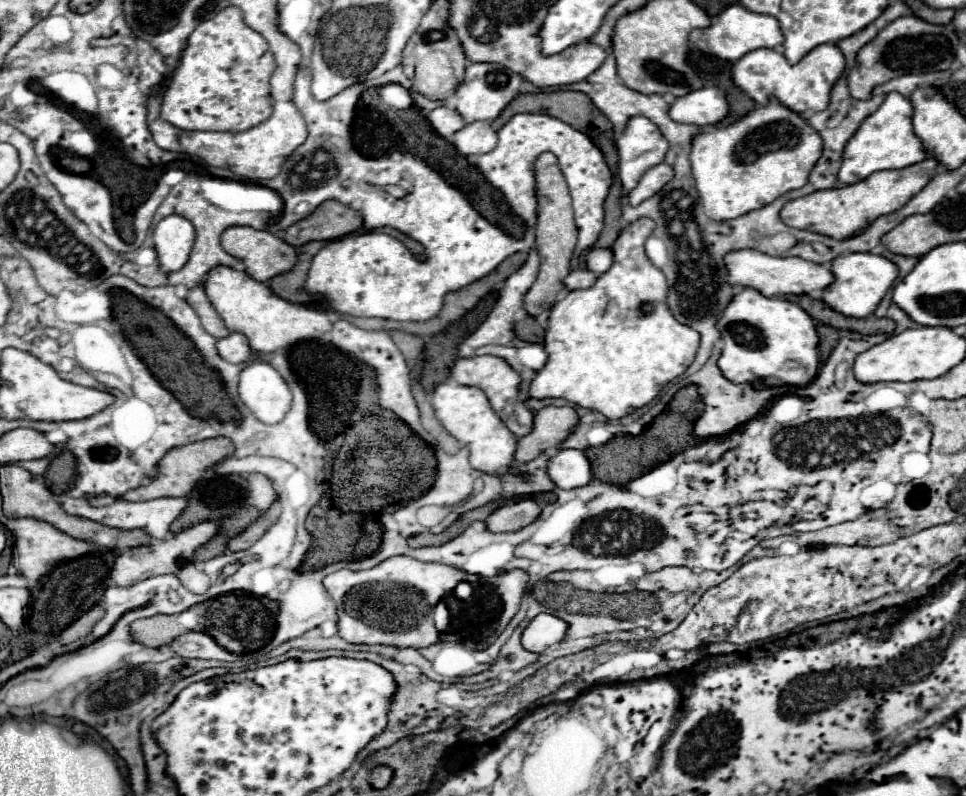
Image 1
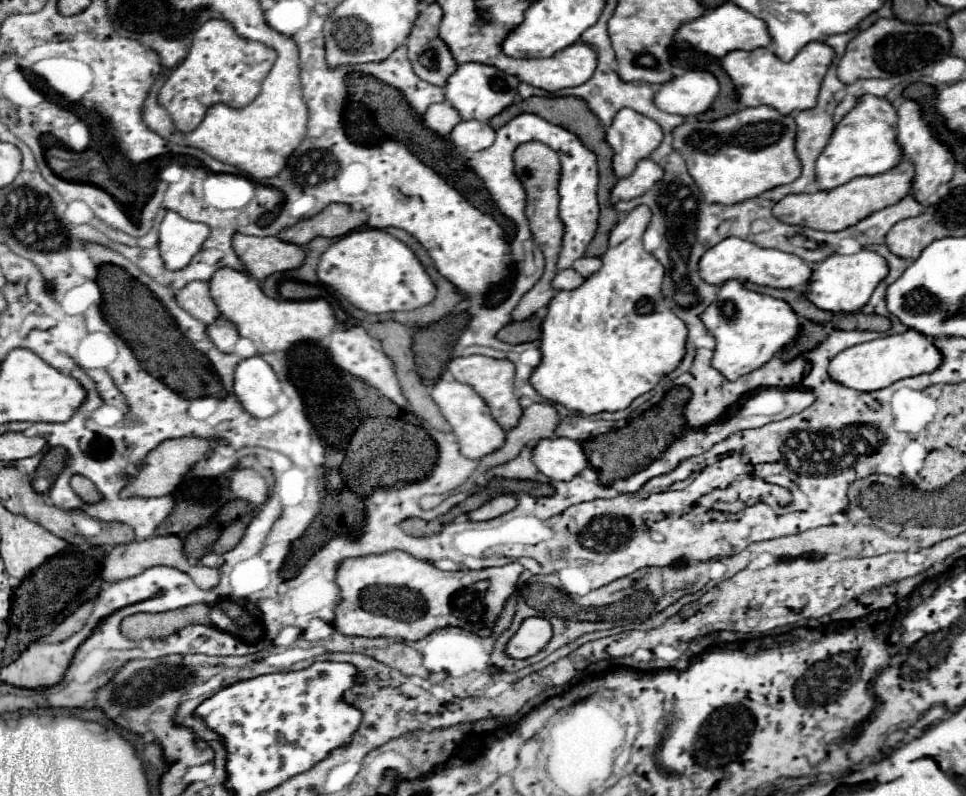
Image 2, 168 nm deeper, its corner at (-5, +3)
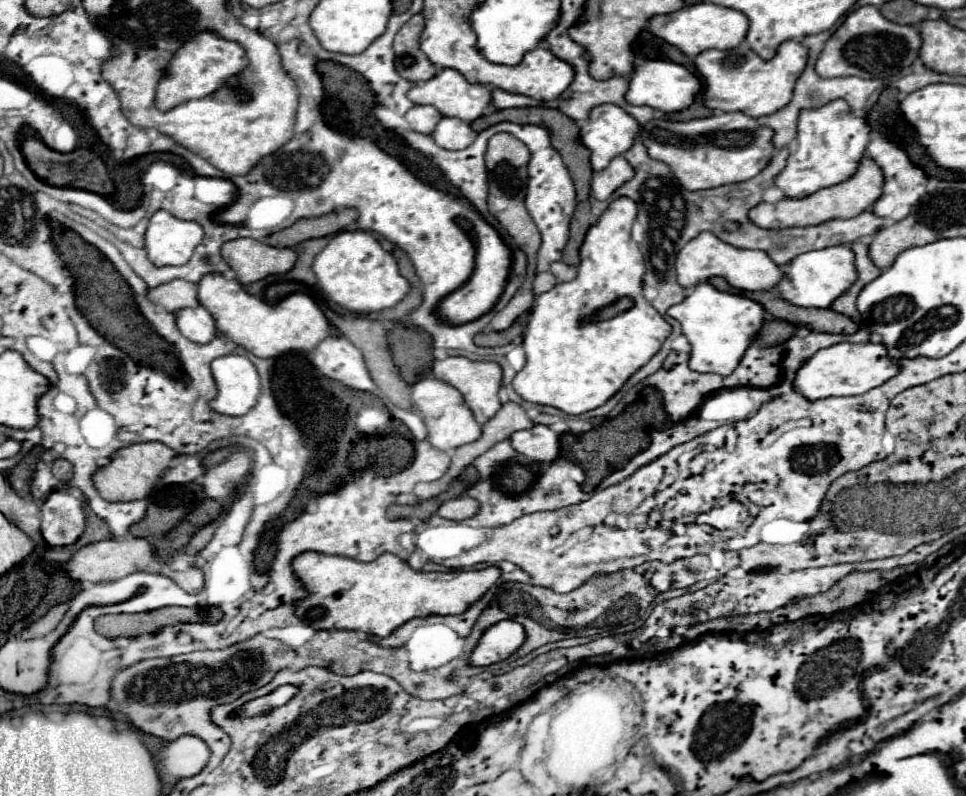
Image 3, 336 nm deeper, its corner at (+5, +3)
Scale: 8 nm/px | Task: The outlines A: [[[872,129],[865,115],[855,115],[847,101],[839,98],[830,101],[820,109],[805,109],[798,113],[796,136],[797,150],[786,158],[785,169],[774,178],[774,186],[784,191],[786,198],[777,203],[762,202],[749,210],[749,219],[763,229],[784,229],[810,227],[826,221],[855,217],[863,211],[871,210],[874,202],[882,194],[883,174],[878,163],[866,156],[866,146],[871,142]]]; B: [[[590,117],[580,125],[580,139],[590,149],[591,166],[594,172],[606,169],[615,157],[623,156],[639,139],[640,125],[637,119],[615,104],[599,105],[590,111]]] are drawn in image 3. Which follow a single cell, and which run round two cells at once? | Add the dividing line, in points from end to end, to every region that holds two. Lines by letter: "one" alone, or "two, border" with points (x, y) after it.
A: two, border (865, 156), (860, 160), (856, 171), (845, 180), (819, 188), (806, 196), (786, 197)
B: one

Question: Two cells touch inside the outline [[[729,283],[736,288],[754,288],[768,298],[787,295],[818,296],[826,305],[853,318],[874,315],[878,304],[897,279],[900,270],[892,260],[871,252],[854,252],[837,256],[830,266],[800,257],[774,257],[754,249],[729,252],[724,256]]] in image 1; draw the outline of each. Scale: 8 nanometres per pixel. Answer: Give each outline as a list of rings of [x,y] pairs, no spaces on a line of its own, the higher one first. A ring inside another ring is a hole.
[[[754,249],[729,252],[724,256],[729,272],[729,283],[736,288],[754,288],[768,298],[787,295],[811,295],[820,297],[822,291],[834,283],[834,273],[829,266],[810,262],[800,257],[774,257]]]
[[[854,252],[837,256],[837,259],[831,262],[829,270],[834,273],[834,283],[822,291],[819,298],[836,312],[853,318],[868,318],[874,315],[878,304],[882,302],[900,272],[895,262],[871,252]]]

